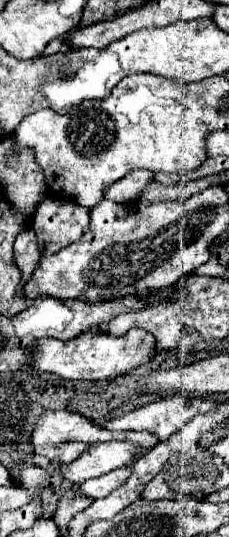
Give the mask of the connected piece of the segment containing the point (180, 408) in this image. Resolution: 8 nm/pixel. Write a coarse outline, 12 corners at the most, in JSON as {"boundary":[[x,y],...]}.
{"boundary":[[159,399],[103,423],[149,431],[159,441],[185,427],[211,399]]}

